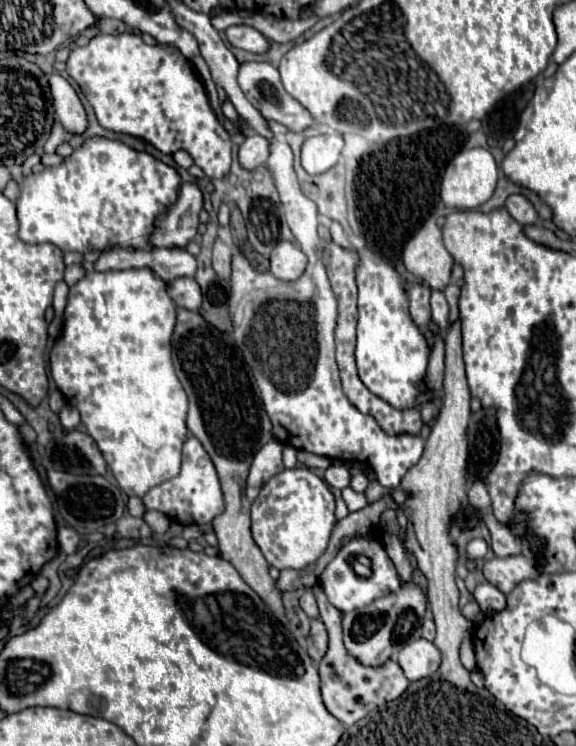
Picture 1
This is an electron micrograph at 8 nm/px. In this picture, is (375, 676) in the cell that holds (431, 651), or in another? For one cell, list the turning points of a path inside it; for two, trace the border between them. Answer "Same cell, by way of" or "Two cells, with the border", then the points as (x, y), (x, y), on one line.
Two cells, with the border (396, 659), (397, 662), (400, 664), (401, 670), (404, 670), (405, 678), (408, 678), (411, 682)

